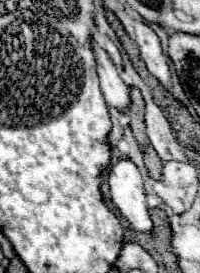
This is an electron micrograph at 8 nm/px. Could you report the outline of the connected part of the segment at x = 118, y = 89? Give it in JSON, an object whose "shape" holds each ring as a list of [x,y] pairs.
{"shape":[[[92,42],[92,46],[94,46],[94,52],[96,52],[96,60],[98,60],[100,88],[102,88],[102,94],[106,98],[106,104],[124,112],[130,106],[130,88],[118,76],[116,66],[108,58],[106,50],[98,48],[98,44],[94,44],[94,42]]]}

